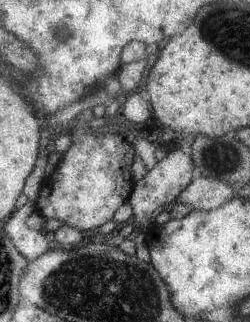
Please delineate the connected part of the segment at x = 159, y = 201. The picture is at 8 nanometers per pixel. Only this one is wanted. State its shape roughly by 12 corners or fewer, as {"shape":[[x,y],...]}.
{"shape":[[171,151],[133,182],[126,201],[143,233],[195,175],[191,155]]}

